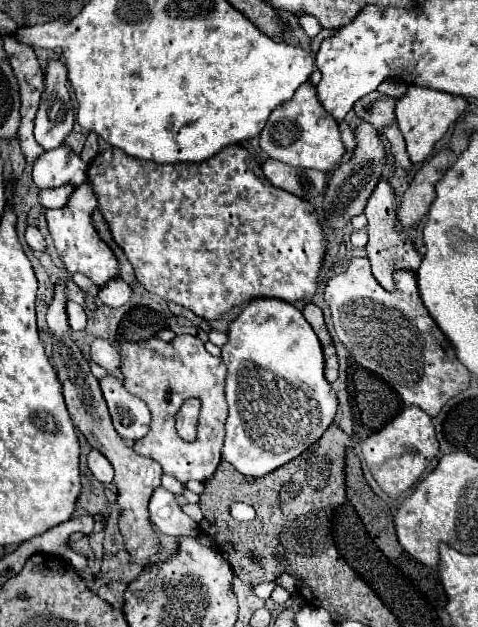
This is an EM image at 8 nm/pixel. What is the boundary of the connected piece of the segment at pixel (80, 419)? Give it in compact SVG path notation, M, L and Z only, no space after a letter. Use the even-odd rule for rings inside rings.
M57 282L55 284L55 296L53 302L47 310L47 326L49 332L53 334L53 364L57 370L57 376L63 384L63 396L65 396L65 404L67 410L71 414L71 420L75 424L75 428L87 438L87 442L97 448L115 468L115 486L117 486L117 502L121 508L121 520L119 520L119 530L123 534L123 542L125 548L131 556L133 562L141 564L141 566L149 566L147 558L151 554L157 552L157 534L151 528L149 522L149 512L147 512L147 500L153 488L157 488L161 484L161 466L155 460L149 460L141 454L137 454L131 446L127 446L121 436L115 432L113 424L111 424L111 416L107 412L107 404L103 400L99 382L95 380L95 376L89 370L89 362L85 360L81 348L75 344L75 340L71 340L71 330L69 330L69 322L67 322L67 286L65 282Z

